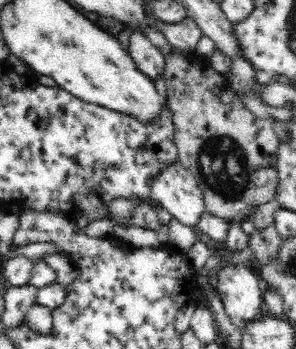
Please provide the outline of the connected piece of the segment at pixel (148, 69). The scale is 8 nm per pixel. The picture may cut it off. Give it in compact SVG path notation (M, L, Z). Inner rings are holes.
M133 29L129 42L129 53L142 72L150 78L158 79L164 72L164 54L150 43L142 30Z

